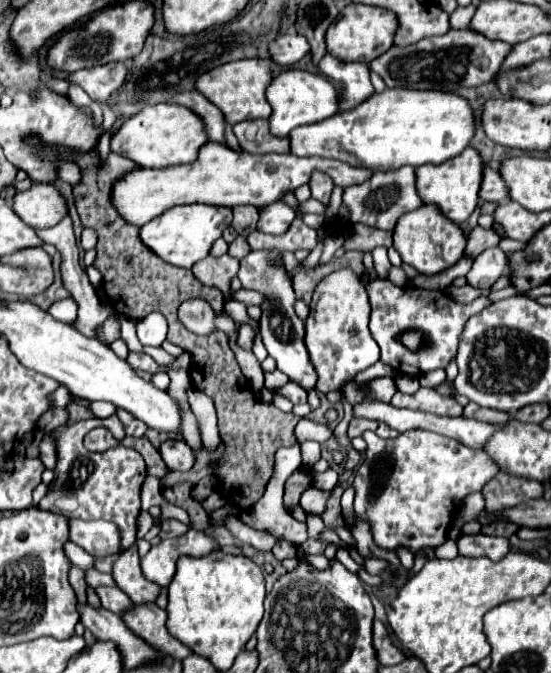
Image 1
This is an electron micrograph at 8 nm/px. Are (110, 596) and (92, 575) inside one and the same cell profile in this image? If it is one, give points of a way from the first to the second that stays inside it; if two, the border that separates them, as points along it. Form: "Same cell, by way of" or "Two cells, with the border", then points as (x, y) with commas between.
Two cells, with the border (95, 589), (98, 585), (117, 587)

